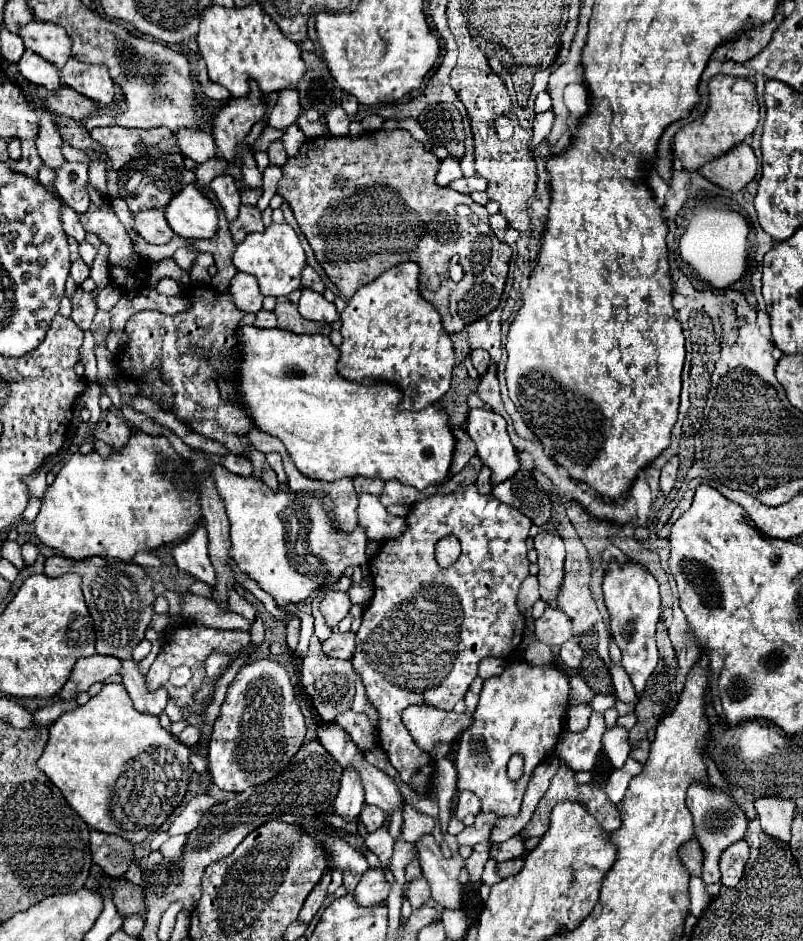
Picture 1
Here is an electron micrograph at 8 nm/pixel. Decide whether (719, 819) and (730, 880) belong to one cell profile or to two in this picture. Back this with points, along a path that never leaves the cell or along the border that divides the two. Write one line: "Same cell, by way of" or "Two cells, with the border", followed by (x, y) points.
Two cells, with the border (721, 880), (721, 871), (719, 864), (722, 853), (728, 847), (731, 847), (734, 843), (739, 843), (740, 841), (745, 840)

